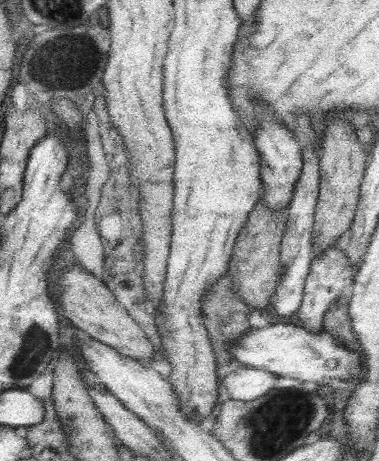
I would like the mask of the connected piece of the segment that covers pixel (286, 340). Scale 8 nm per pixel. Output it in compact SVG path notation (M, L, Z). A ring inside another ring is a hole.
M271 324L259 329L247 330L239 344L231 347L231 357L235 363L255 370L265 370L277 377L301 380L311 388L327 386L328 379L343 381L350 376L363 373L361 356L358 358L349 348L341 347L331 335L323 332L309 333L303 327L292 324Z

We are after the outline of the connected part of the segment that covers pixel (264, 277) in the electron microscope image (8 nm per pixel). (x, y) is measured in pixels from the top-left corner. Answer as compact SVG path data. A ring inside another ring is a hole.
M260 202L254 204L244 225L239 229L231 251L226 276L230 277L230 286L234 293L249 309L264 310L270 303L274 286L281 276L281 265L278 257L280 238L284 229L284 214L282 210L268 210Z

